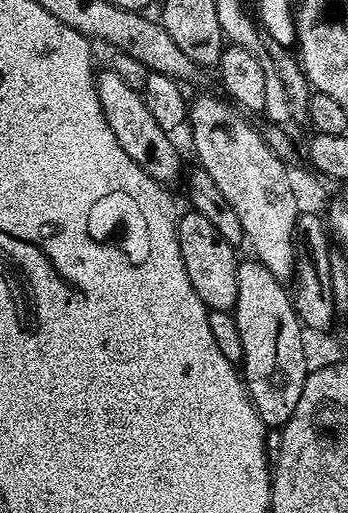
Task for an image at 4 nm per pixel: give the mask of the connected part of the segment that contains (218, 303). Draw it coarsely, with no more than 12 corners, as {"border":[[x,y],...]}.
{"border":[[195,212],[176,223],[182,264],[209,310],[235,311],[238,254]]}

